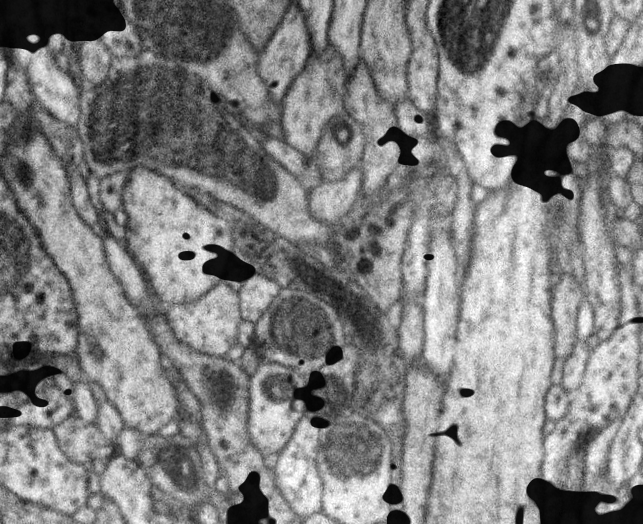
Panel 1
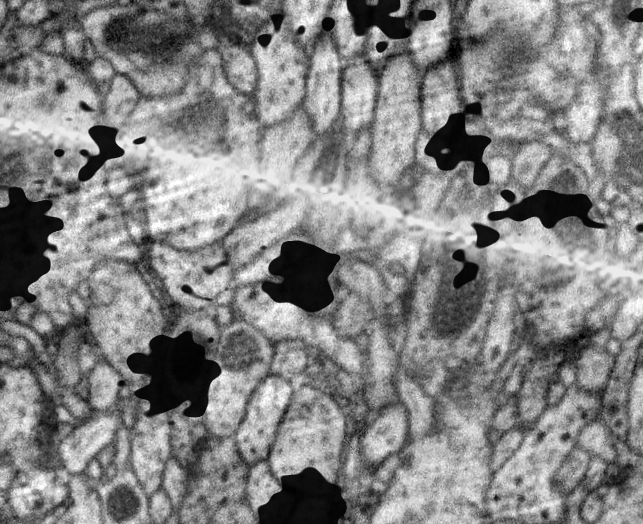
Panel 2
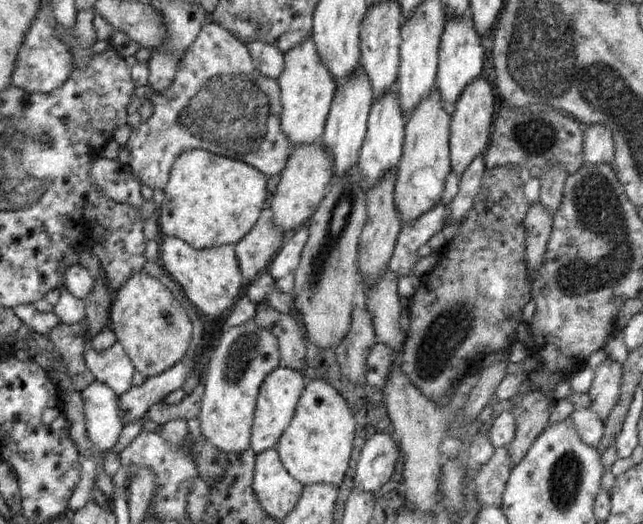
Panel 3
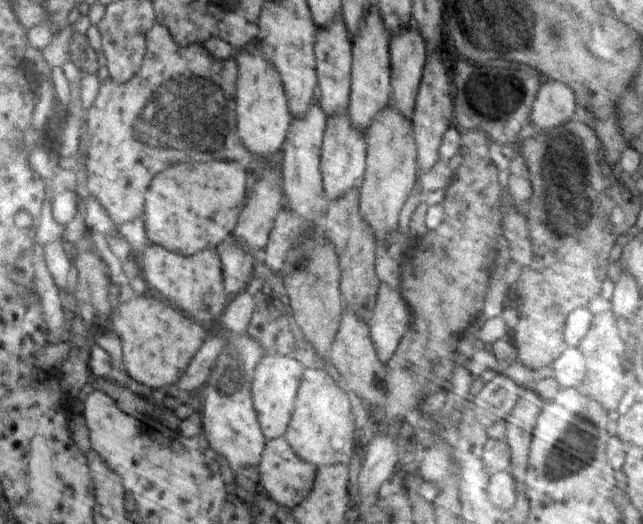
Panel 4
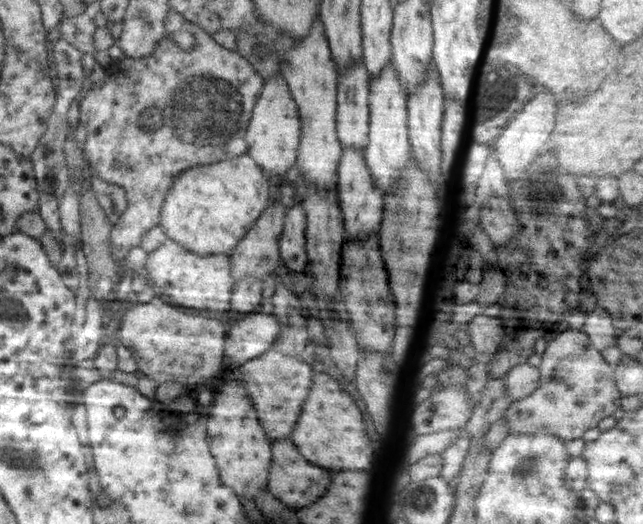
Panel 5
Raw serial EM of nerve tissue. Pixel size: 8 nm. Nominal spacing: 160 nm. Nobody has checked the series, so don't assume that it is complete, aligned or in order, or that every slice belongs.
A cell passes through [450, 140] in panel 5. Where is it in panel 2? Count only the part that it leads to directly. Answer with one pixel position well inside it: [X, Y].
[442, 99]

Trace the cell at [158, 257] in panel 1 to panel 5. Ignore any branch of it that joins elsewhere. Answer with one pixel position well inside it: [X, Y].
[212, 207]

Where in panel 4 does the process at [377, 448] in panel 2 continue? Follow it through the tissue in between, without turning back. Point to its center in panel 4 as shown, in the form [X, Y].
[382, 457]

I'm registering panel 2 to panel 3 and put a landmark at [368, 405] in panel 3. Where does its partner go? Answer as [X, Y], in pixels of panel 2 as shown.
[356, 412]

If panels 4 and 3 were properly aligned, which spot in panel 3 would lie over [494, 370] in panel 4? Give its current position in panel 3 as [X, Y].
[494, 413]

